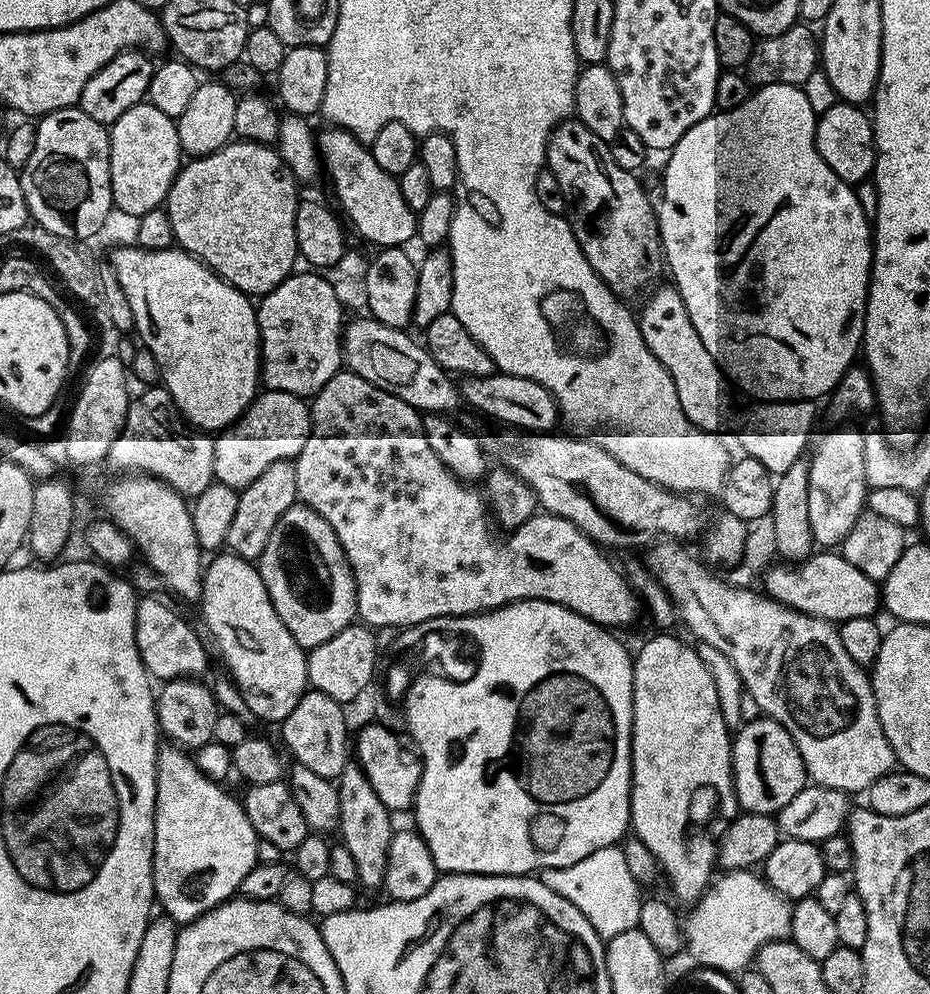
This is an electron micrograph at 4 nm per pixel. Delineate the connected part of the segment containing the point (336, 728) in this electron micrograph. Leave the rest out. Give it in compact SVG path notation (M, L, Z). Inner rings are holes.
M315 690L305 692L298 706L294 706L279 725L284 735L283 747L292 751L291 759L306 766L306 770L314 770L314 774L335 781L350 762L350 732L348 736L348 720L344 712L345 705L334 702L334 698L326 698L326 694Z

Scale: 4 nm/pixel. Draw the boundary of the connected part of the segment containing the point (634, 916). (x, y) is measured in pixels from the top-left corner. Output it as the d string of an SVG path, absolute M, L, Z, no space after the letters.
M613 846L594 850L594 854L582 858L582 862L574 862L565 868L546 868L538 876L543 884L554 890L554 894L562 894L562 898L574 902L574 906L586 914L590 926L594 926L594 930L605 942L637 927L639 922L642 894L622 849Z

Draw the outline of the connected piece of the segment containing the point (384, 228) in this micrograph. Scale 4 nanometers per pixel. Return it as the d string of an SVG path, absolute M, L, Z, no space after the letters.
M335 126L329 132L319 133L318 155L322 161L323 171L328 171L332 179L332 188L340 199L339 211L346 217L347 223L356 227L356 232L372 244L380 244L381 249L407 245L407 240L417 235L418 216L406 206L402 198L400 181L391 176L378 162L374 162L371 151L364 148L359 139L351 132Z

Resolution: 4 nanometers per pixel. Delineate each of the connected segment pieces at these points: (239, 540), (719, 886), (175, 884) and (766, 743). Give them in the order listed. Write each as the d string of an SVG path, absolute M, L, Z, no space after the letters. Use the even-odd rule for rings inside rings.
M279 460L266 466L266 470L262 470L262 474L258 474L258 478L254 478L254 482L250 482L238 495L238 510L234 510L234 520L230 522L228 530L227 551L244 560L259 561L274 526L278 526L278 518L282 518L282 514L286 514L286 510L290 510L297 500L295 463L292 460Z
M752 870L724 872L709 887L708 891L691 905L692 912L683 921L683 935L686 937L686 952L697 960L696 964L706 968L716 968L720 972L736 974L747 969L756 959L756 952L775 940L785 939L790 933L792 904L768 885L763 875Z
M164 746L156 754L156 821L152 847L152 891L163 915L183 926L212 908L225 903L240 891L242 878L258 863L256 831L246 818L244 805L217 781L198 770L195 759L179 746Z
M761 718L745 723L735 733L732 741L732 777L736 783L736 803L744 812L757 812L771 816L782 810L809 783L808 772L804 769L802 754L790 738L790 734L777 720Z

